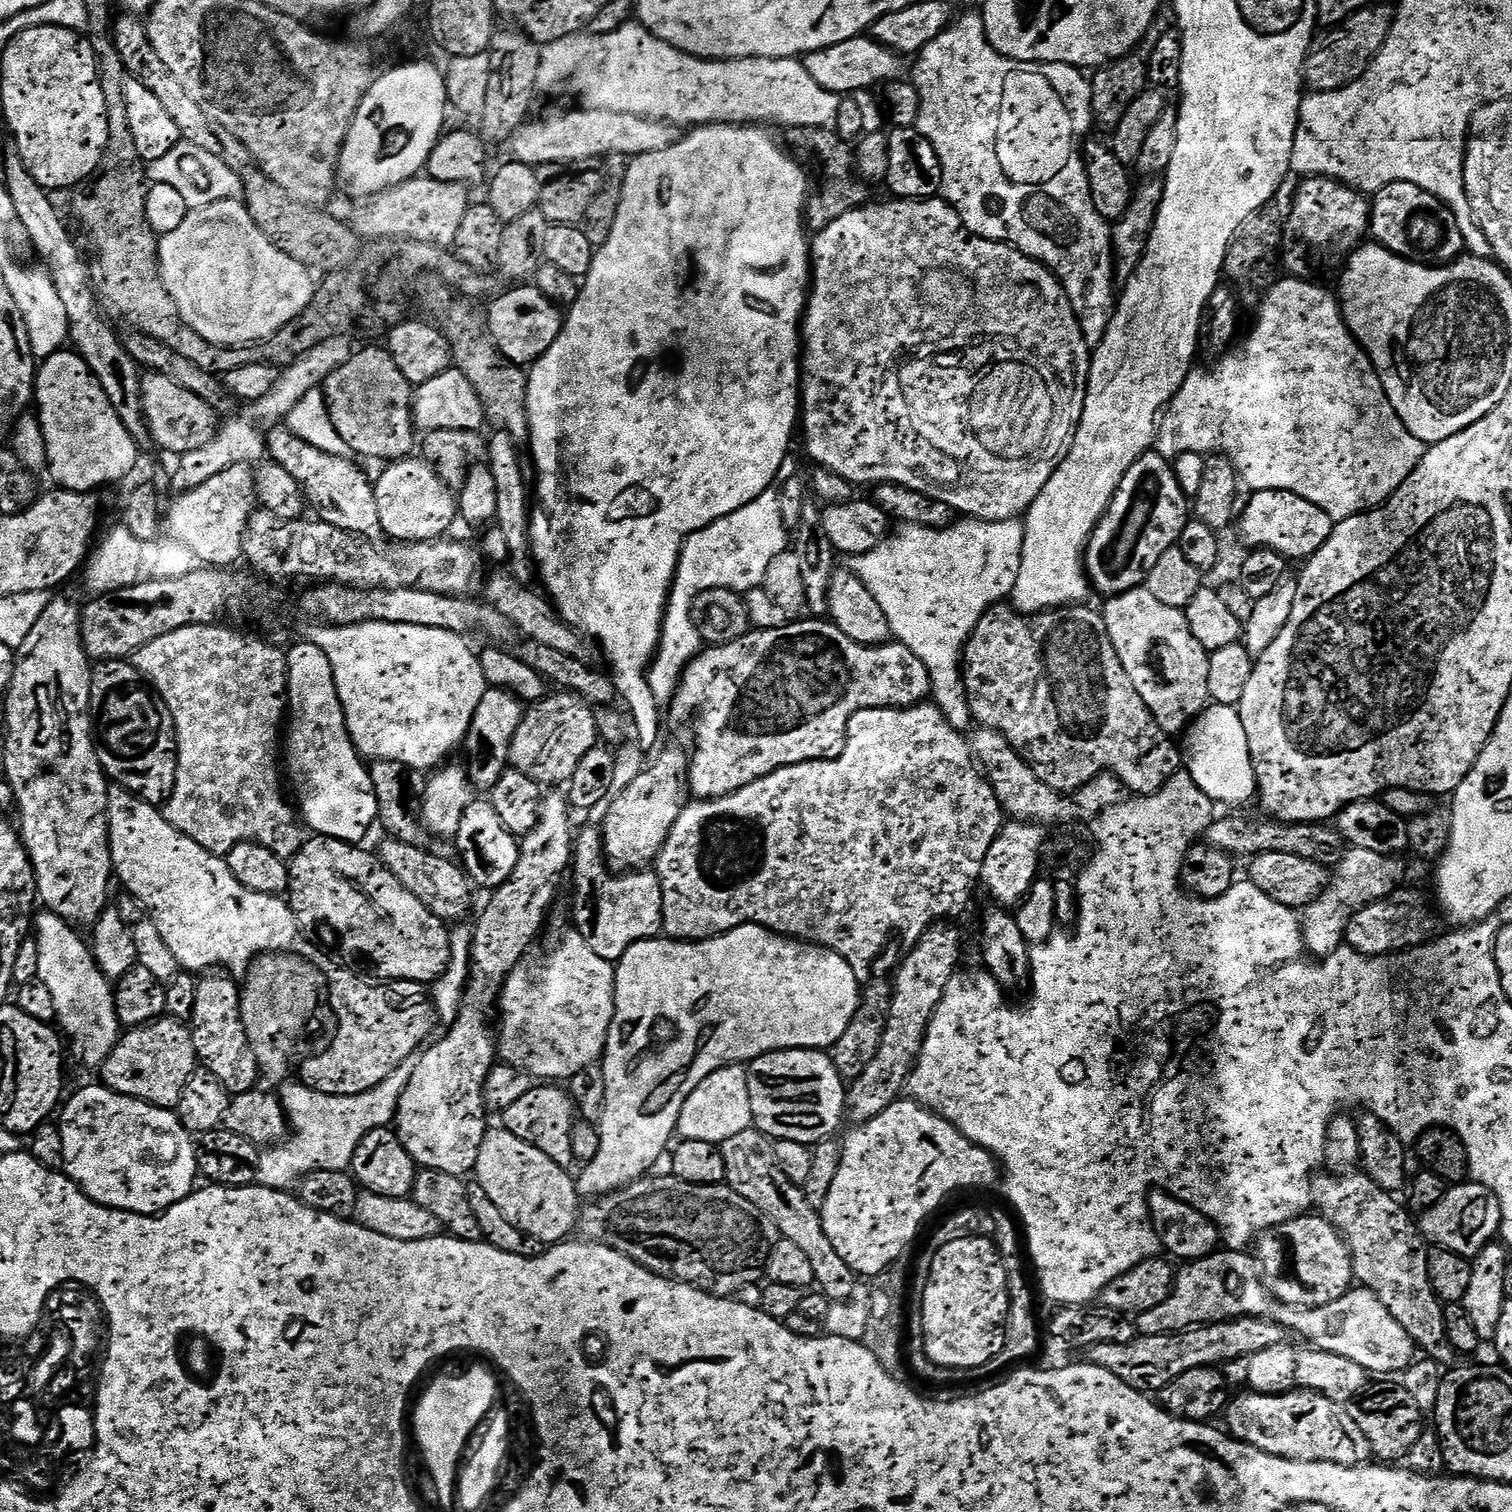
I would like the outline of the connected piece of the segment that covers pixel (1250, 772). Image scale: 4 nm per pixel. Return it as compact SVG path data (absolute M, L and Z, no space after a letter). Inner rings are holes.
M1209 703L1208 707L1193 719L1183 733L1182 764L1194 778L1194 782L1217 805L1220 804L1248 804L1257 799L1256 775L1254 762L1250 758L1250 742L1246 738L1246 730L1242 727L1239 707L1230 704Z

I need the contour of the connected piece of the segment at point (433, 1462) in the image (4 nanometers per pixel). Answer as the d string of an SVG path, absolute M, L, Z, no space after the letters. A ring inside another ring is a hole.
M480 1367L462 1374L438 1377L421 1396L412 1412L414 1440L418 1442L428 1472L434 1482L439 1502L446 1508L454 1506L459 1477L460 1458L468 1440L491 1415L491 1408L498 1394L498 1384L493 1374Z

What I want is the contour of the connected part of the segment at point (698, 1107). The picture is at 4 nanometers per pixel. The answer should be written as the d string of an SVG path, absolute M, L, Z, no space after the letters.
M731 1064L722 1070L714 1070L686 1098L682 1106L682 1114L678 1114L676 1131L680 1140L697 1140L711 1144L725 1144L734 1134L742 1134L742 1130L753 1127L750 1110L750 1086L748 1085L748 1069L742 1064Z

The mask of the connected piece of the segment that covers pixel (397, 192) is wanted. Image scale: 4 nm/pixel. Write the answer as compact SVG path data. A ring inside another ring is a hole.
M421 174L398 186L382 190L377 196L361 199L350 224L356 229L357 236L368 242L381 238L417 240L451 249L458 238L458 225L470 203L468 192L469 189L463 184L438 182L427 174Z

